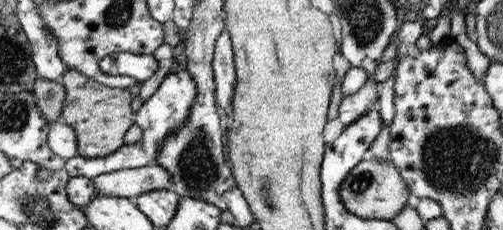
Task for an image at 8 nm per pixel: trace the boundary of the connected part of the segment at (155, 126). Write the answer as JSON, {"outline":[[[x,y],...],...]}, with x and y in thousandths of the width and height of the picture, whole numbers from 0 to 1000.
{"outline":[[[372,304],[338,317],[270,487],[270,543],[284,561],[282,600],[274,617],[239,639],[227,670],[207,683],[173,687],[151,674],[135,696],[133,739],[145,770],[173,770],[185,783],[209,752],[286,726],[302,709],[310,713],[312,674],[324,635],[326,600],[332,600],[334,583],[356,565],[368,539],[378,461],[390,417],[390,357]]]}

